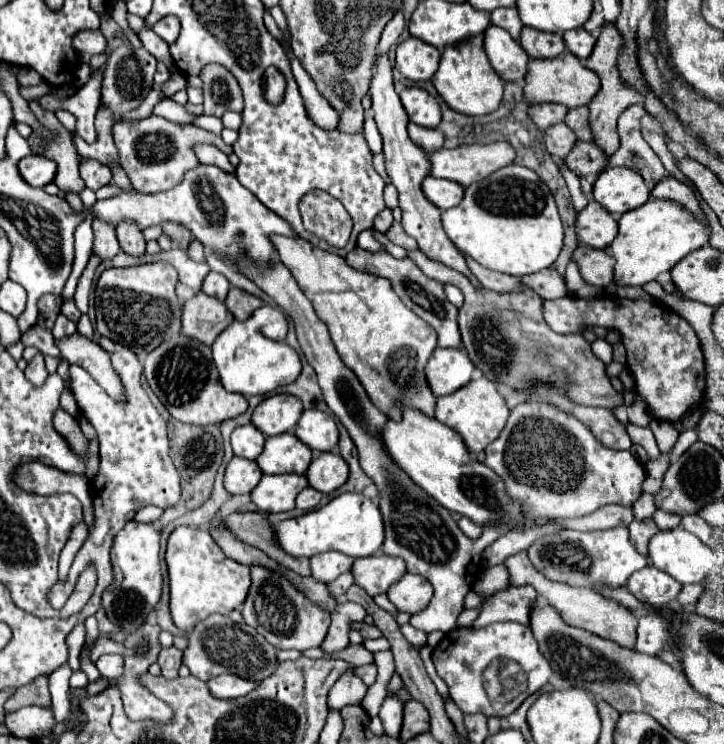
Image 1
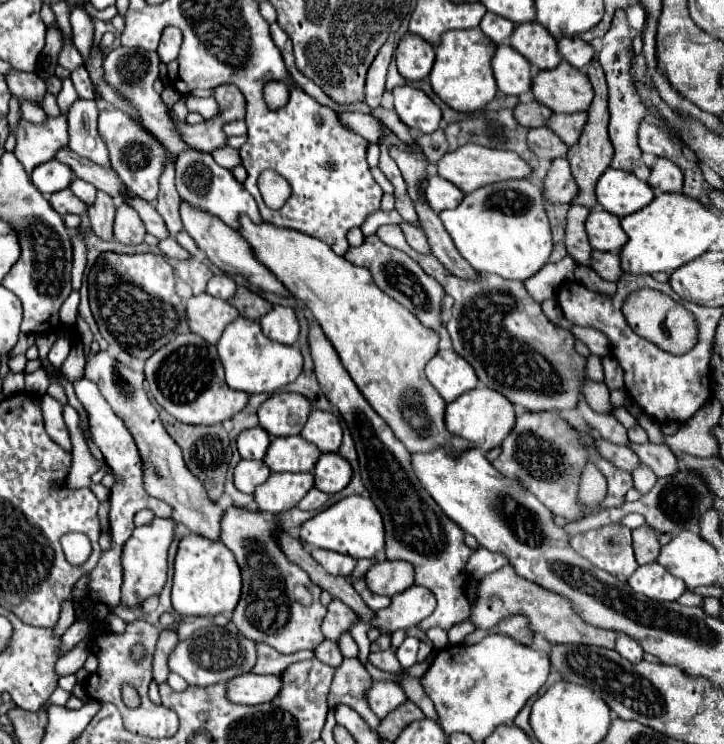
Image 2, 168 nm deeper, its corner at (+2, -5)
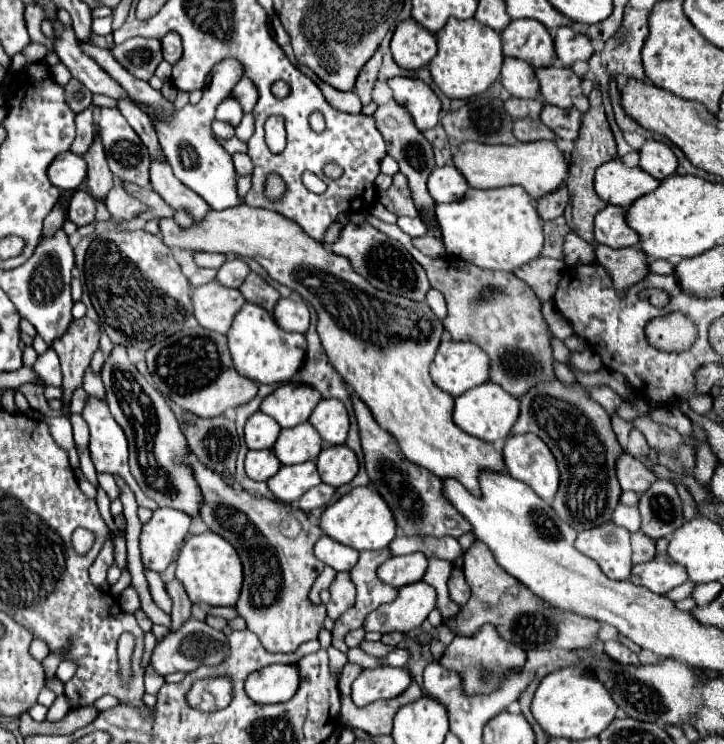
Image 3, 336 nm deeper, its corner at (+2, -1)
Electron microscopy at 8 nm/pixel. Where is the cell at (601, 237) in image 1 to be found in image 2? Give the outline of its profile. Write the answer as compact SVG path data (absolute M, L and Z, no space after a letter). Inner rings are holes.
M604 209L590 211L586 219L586 233L592 249L618 253L620 247L626 243L624 231L620 227L620 219Z

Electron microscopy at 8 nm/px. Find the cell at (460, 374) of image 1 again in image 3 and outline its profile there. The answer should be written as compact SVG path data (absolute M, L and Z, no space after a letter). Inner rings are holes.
M442 341L430 367L432 381L452 397L488 381L488 355L474 343Z

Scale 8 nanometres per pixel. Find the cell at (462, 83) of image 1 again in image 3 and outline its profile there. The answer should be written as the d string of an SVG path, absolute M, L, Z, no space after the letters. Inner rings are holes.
M448 19L444 31L436 33L438 53L430 61L430 73L436 85L452 99L468 99L472 95L484 93L500 75L500 67L504 61L502 41L496 31L490 27L476 23L476 19L460 21Z

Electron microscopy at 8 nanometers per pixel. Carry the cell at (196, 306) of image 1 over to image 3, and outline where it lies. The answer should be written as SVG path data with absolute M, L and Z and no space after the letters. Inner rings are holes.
M212 281L194 287L192 303L194 303L194 315L204 329L226 335L234 321L234 315L242 309L246 299L242 297L240 289L228 289Z

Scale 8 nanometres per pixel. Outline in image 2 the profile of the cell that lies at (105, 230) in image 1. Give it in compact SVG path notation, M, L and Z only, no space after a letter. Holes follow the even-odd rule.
M98 191L96 203L88 209L88 217L90 217L92 231L104 241L112 241L114 239L114 235L112 235L114 213L116 213L116 207L112 203L112 197L104 195L104 191Z

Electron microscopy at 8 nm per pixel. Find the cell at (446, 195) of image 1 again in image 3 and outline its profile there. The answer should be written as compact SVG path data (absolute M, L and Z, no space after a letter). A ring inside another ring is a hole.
M454 165L436 167L428 179L428 191L436 203L450 203L460 199L468 189L464 175Z

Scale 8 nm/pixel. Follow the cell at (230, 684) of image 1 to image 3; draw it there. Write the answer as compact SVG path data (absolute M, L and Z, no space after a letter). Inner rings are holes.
M268 665L246 679L246 693L256 703L282 703L300 687L296 665Z

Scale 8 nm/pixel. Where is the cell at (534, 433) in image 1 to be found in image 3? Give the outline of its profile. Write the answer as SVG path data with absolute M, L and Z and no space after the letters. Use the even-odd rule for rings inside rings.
M534 433L510 435L504 443L504 461L512 477L528 483L538 497L552 501L560 473L548 445Z

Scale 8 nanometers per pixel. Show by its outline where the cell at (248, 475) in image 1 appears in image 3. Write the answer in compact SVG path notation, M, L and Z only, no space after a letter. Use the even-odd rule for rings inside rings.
M272 449L264 451L248 451L246 455L246 475L254 481L268 481L280 469L280 461L276 459Z

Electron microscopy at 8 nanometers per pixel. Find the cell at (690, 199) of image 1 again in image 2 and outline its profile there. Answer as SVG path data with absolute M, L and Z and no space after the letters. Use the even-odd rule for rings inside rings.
M658 159L652 167L652 175L648 179L654 195L658 193L682 193L682 171L668 159Z

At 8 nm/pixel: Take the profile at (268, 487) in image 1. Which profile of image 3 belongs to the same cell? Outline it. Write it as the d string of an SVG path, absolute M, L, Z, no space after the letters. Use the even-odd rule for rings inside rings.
M300 463L300 465L282 465L280 471L268 479L270 491L276 495L276 499L284 503L298 501L308 489L320 485L320 475L316 471L316 463Z

